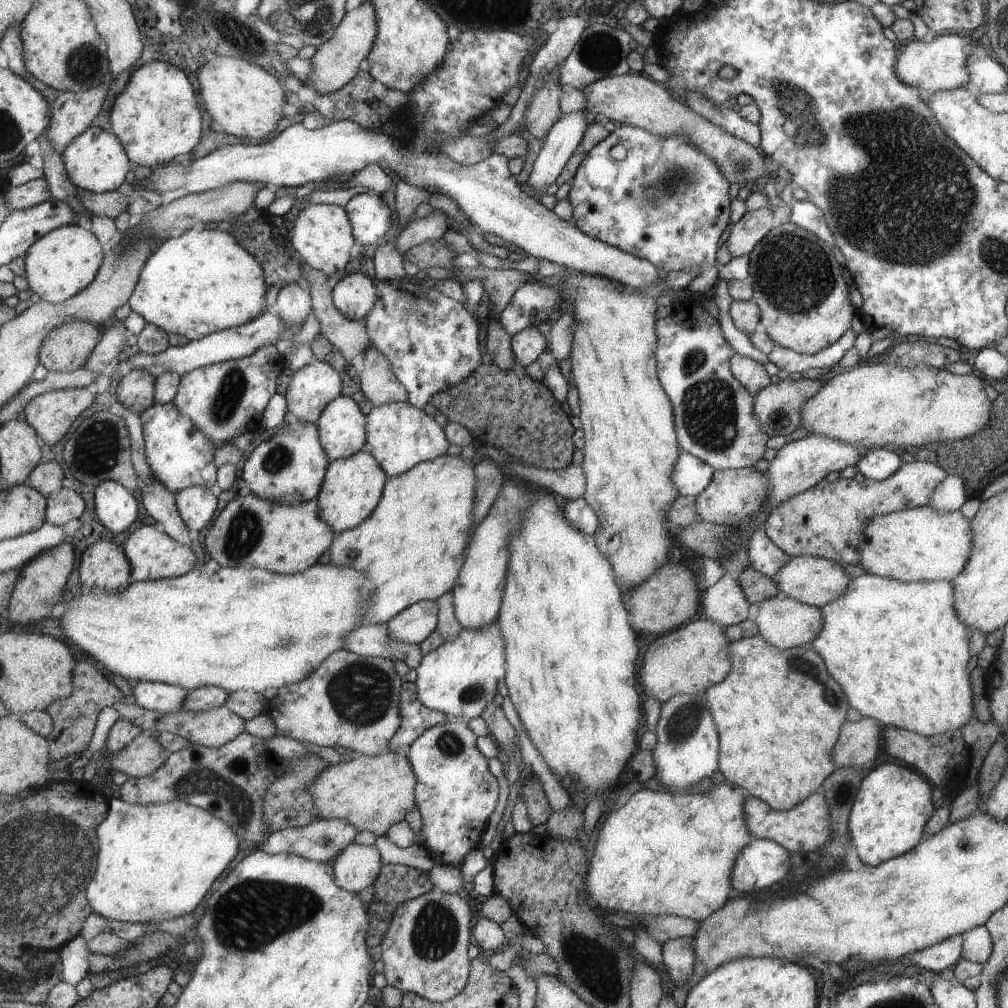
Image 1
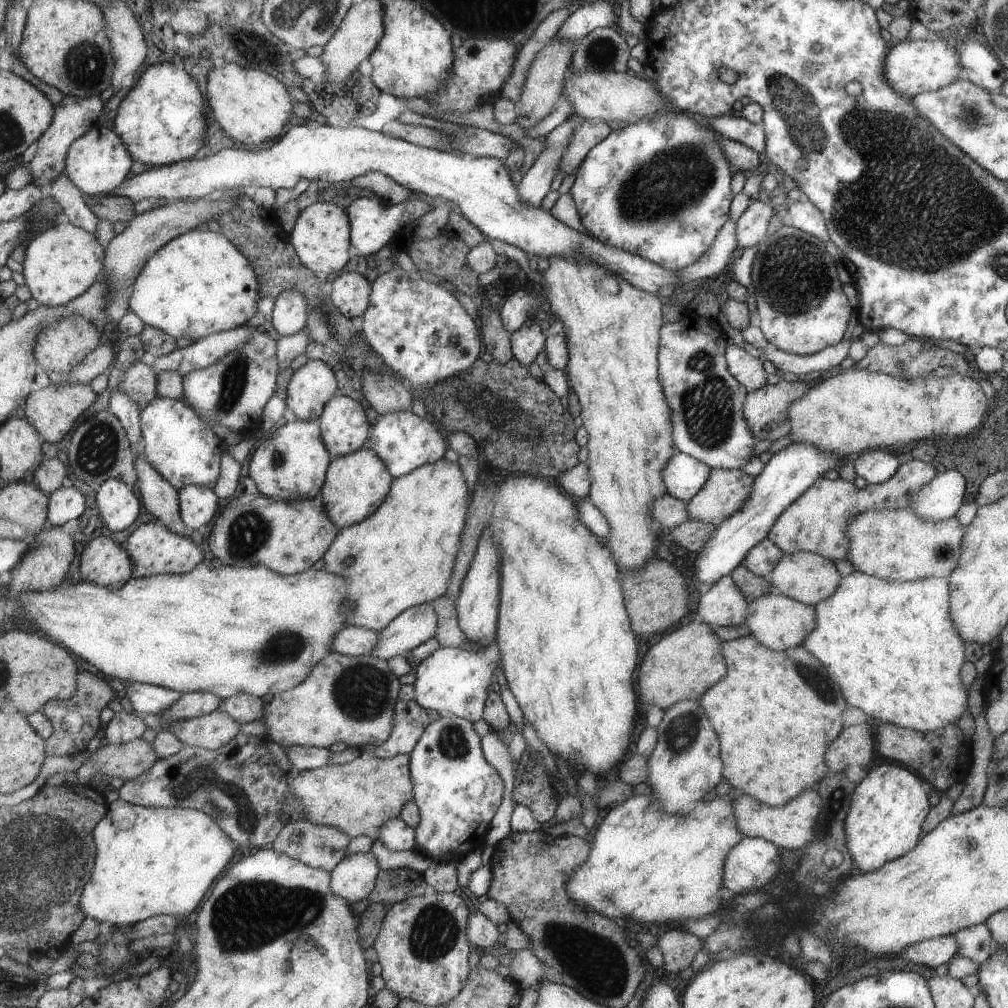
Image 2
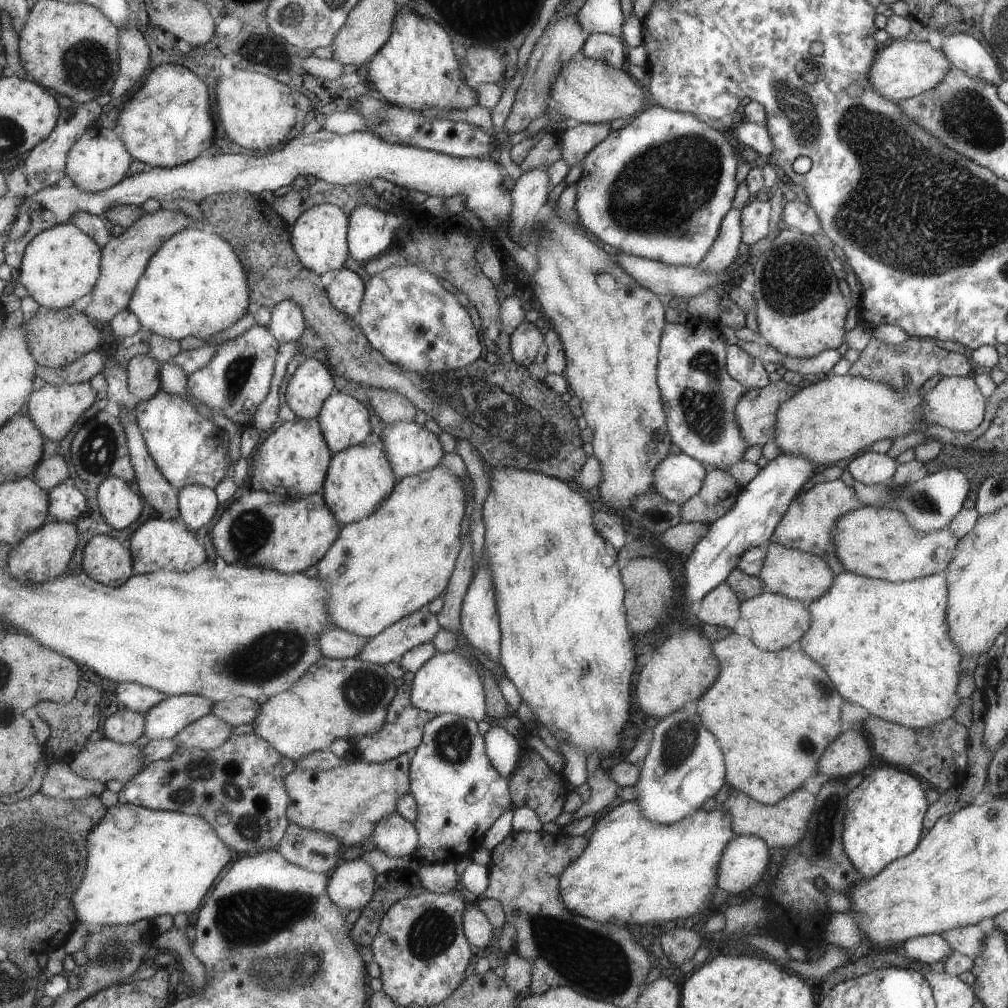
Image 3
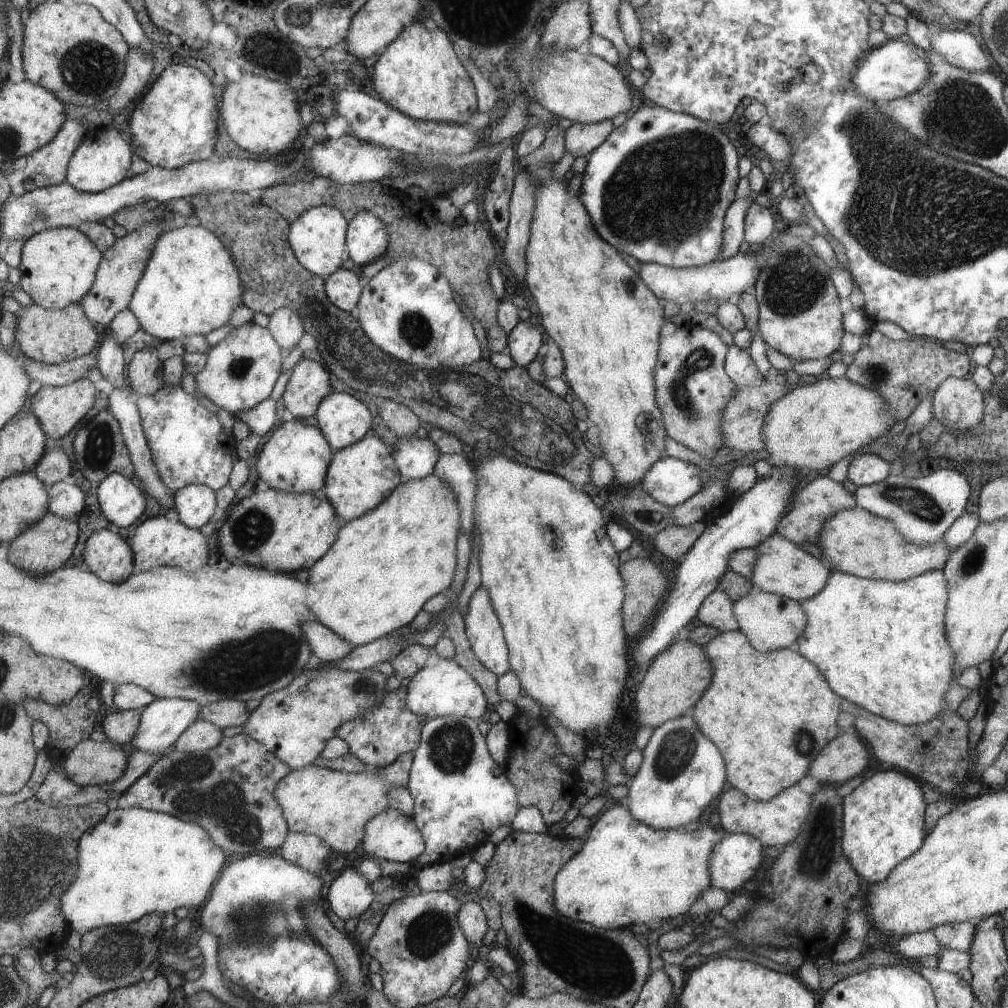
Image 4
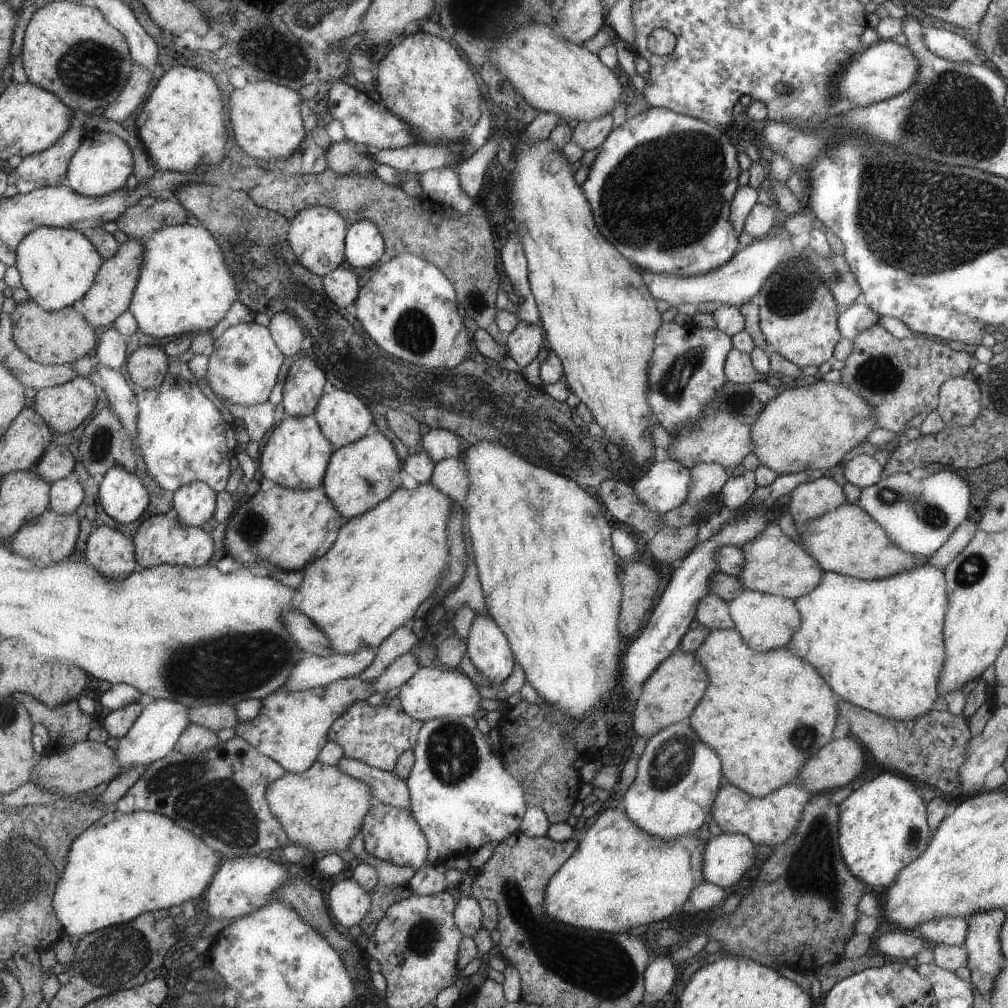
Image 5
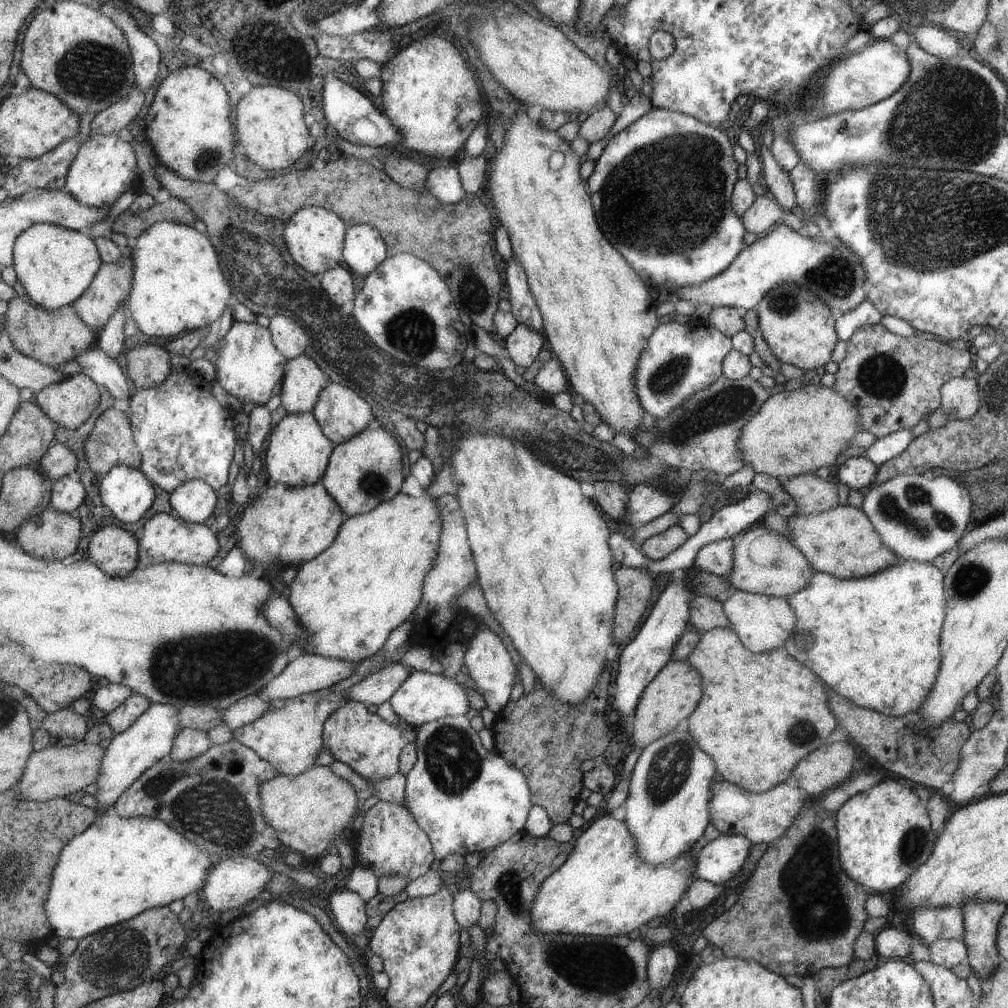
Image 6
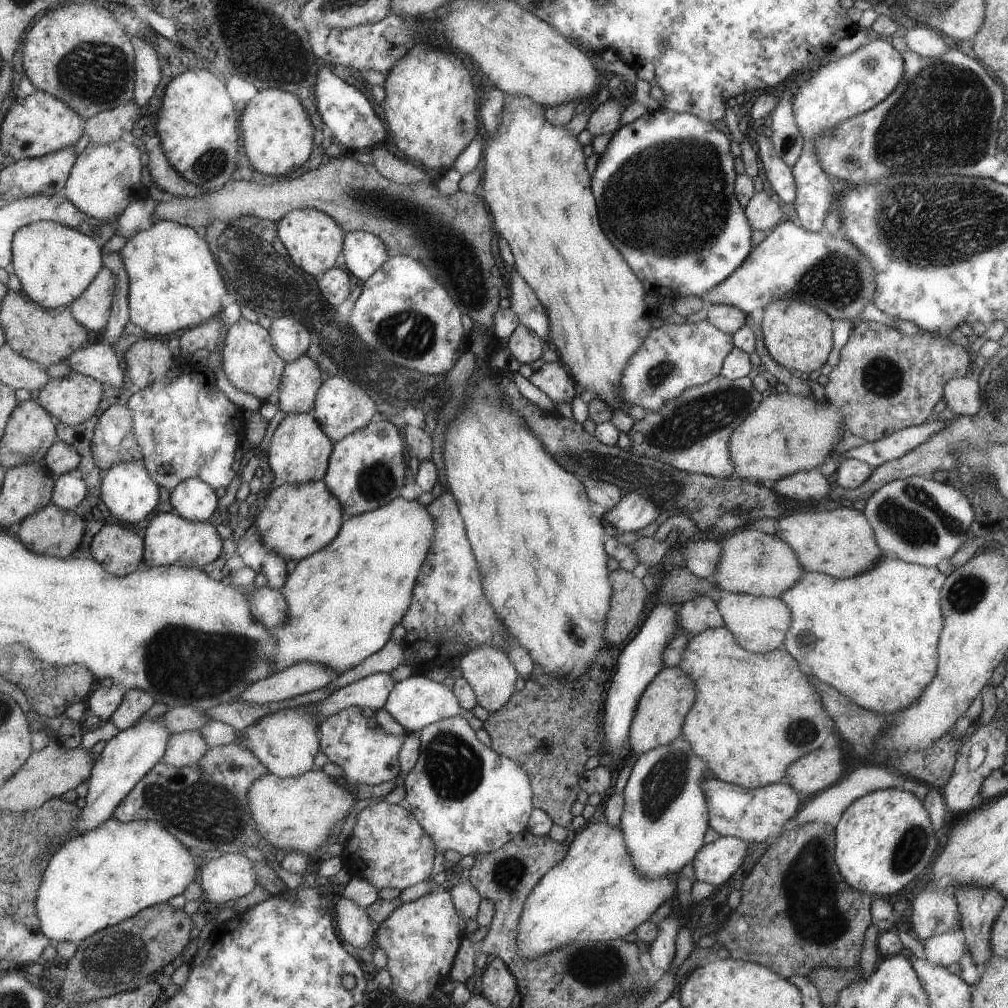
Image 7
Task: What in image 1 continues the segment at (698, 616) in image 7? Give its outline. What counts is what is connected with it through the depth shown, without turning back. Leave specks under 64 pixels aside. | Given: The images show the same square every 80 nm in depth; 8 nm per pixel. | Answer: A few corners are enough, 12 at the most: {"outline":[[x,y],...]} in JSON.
{"outline":[[727,571],[705,589],[701,617],[725,628],[753,607]]}

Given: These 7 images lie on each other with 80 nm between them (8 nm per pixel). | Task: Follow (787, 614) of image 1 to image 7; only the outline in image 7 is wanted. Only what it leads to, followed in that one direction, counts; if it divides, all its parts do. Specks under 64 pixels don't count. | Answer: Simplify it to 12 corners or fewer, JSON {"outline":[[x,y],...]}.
{"outline":[[727,593],[716,604],[746,651],[783,647],[791,612],[779,597]]}

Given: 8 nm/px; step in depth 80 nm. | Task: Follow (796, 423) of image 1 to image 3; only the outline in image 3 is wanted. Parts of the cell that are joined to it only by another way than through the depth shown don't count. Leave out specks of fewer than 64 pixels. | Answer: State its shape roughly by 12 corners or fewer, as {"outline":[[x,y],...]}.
{"outline":[[788,378],[748,389],[735,420],[748,446],[776,436],[777,410],[799,389]]}

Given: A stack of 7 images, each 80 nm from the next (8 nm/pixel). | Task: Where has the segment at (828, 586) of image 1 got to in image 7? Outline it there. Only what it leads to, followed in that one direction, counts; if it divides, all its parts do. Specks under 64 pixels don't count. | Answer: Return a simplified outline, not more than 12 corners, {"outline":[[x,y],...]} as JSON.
{"outline":[[744,527],[720,545],[709,583],[778,597],[804,574],[793,548]]}

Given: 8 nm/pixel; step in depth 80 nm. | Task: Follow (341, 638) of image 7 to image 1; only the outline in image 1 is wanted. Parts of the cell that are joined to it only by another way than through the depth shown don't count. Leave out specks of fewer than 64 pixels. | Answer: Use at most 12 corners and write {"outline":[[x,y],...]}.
{"outline":[[445,452],[388,478],[330,563],[369,625],[455,586],[476,478]]}

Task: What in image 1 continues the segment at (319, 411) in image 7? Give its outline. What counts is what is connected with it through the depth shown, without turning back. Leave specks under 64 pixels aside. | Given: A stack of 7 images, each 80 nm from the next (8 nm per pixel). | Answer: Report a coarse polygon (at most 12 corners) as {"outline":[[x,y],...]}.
{"outline":[[350,396],[316,423],[331,462],[363,451],[367,414]]}

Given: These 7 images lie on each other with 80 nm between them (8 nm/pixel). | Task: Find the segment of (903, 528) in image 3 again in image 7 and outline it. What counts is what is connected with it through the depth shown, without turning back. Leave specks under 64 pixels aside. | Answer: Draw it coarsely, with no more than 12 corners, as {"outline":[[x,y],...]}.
{"outline":[[853,507],[780,517],[804,572],[848,579],[883,556]]}

